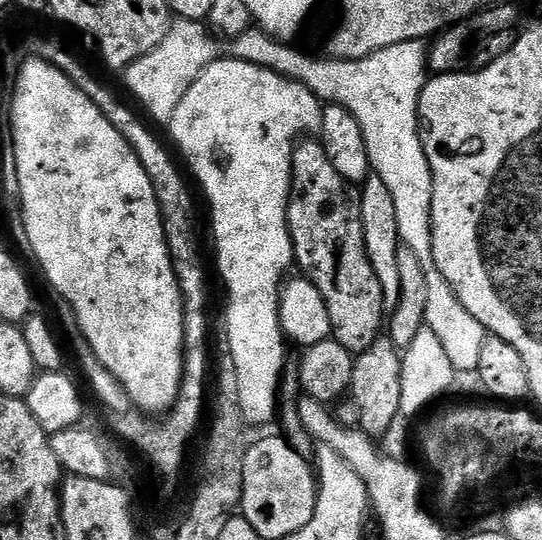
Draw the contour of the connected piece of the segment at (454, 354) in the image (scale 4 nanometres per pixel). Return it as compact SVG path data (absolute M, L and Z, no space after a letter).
M250 28L246 33L235 37L229 44L228 50L231 57L240 58L247 62L256 62L258 65L275 70L280 76L290 78L293 82L299 82L307 86L323 104L333 104L346 109L355 117L363 132L367 144L367 158L370 161L369 169L380 180L384 180L385 187L392 194L392 205L396 208L396 228L398 229L398 241L403 246L412 248L416 256L422 261L422 267L427 272L426 283L428 284L428 308L426 309L425 329L436 332L436 336L443 346L448 360L452 360L455 371L477 371L480 364L480 351L484 348L484 340L488 332L468 308L460 304L460 300L454 295L453 288L444 280L444 276L434 269L434 257L432 256L432 228L430 227L430 209L432 208L432 168L428 164L428 156L422 147L420 123L418 121L418 101L422 90L428 81L427 47L422 42L405 42L404 44L392 44L392 48L384 48L380 52L370 54L360 60L345 62L342 58L321 56L322 58L309 58L302 50L297 50L297 45L279 42L276 38L262 30Z

